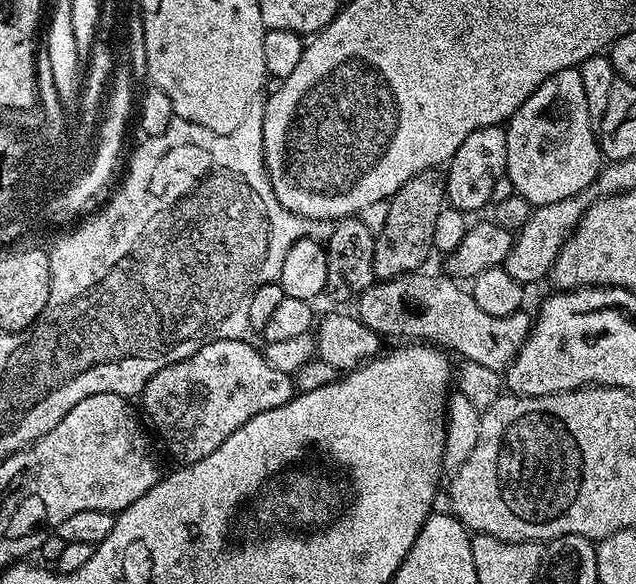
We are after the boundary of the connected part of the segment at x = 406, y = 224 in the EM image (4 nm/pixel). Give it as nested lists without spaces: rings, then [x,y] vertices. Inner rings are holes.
[[[439,169],[423,170],[421,174],[415,174],[398,192],[393,194],[389,201],[389,216],[385,227],[376,234],[374,244],[373,275],[377,279],[387,280],[396,278],[400,274],[415,274],[421,269],[420,266],[428,258],[428,253],[433,253],[434,247],[434,220],[438,220],[438,212],[442,212],[446,205],[446,178]]]

